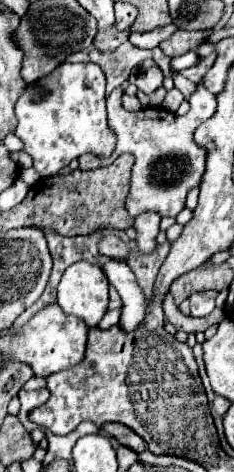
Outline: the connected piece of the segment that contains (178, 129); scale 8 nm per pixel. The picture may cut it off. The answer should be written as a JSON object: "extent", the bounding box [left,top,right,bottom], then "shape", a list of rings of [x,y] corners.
{"extent":[79,82,217,218],"shape":[[[203,82],[197,84],[195,92],[189,96],[191,110],[185,116],[177,116],[163,108],[143,108],[139,112],[127,112],[121,106],[123,90],[115,88],[107,98],[107,124],[115,132],[117,142],[109,158],[97,154],[83,154],[79,158],[79,168],[95,170],[111,164],[119,154],[129,152],[135,156],[135,166],[131,174],[131,192],[127,198],[127,210],[135,218],[143,212],[157,212],[161,216],[177,216],[185,208],[185,198],[189,188],[199,186],[203,176],[203,150],[195,144],[193,132],[199,124],[211,118],[217,108],[215,94],[211,94]]]}

